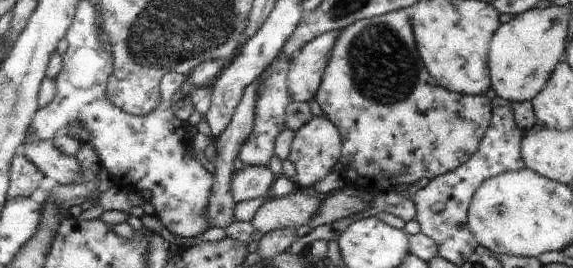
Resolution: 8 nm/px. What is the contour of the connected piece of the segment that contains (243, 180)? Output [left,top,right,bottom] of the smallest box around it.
[231,166,278,204]

